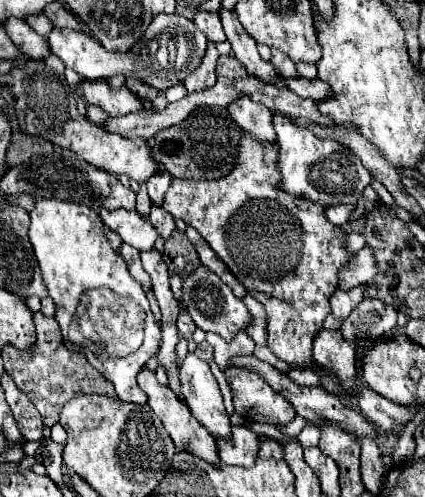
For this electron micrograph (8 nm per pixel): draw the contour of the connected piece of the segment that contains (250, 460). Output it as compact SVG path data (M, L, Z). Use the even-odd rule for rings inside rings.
M233 427L231 437L219 443L217 453L222 463L251 467L255 463L259 448L259 435L247 427Z

